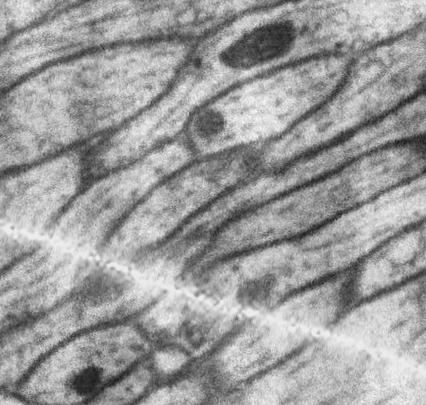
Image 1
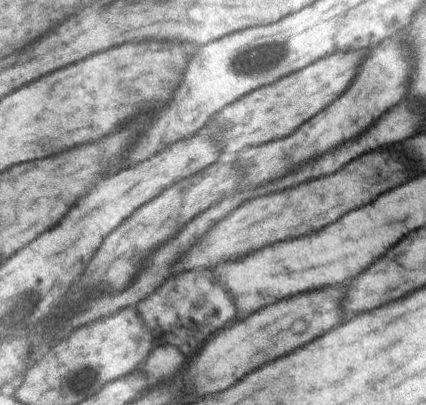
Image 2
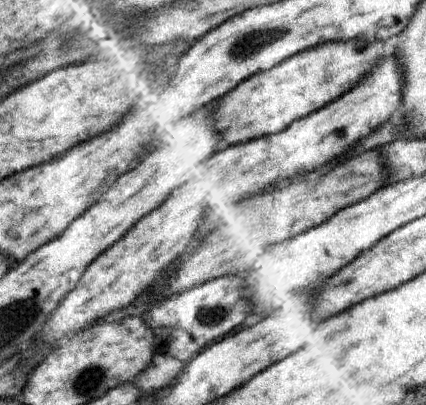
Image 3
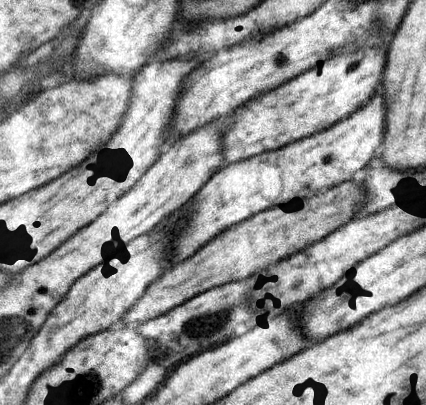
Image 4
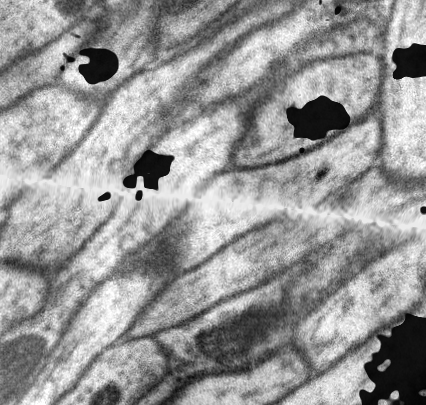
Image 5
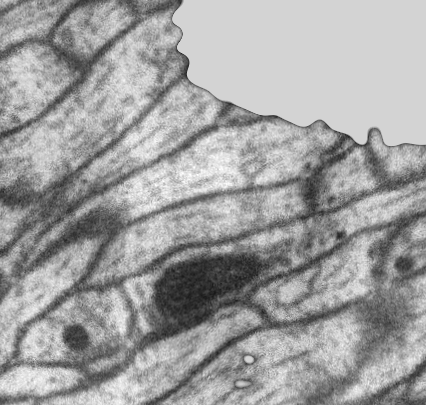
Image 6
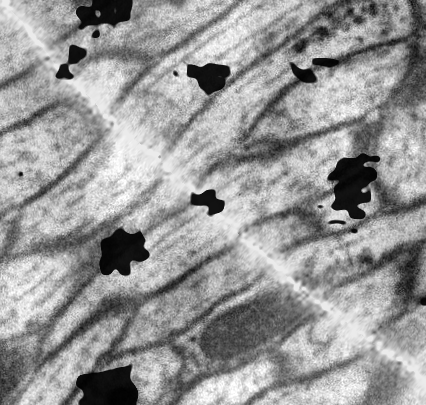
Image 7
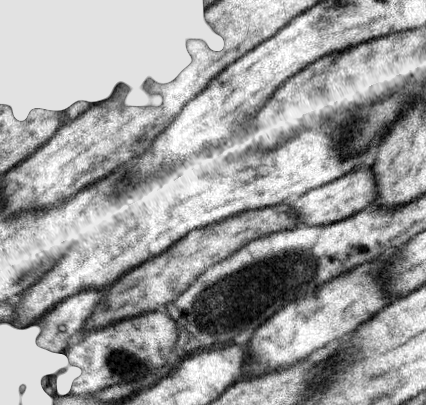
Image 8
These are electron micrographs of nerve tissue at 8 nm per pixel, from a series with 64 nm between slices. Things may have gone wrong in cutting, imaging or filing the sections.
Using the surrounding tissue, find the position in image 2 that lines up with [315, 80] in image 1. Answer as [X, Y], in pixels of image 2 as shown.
[317, 85]

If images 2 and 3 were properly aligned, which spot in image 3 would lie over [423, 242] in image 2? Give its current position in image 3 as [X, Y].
[414, 236]

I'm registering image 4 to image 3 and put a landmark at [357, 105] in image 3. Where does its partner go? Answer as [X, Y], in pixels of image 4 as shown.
[352, 128]

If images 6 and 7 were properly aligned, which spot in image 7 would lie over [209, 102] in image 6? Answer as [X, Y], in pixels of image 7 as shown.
[227, 135]

